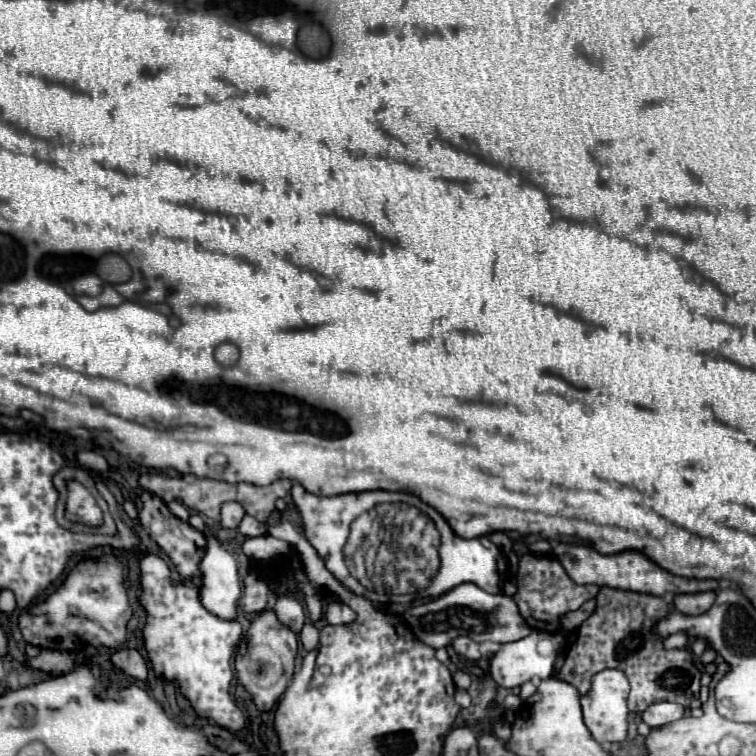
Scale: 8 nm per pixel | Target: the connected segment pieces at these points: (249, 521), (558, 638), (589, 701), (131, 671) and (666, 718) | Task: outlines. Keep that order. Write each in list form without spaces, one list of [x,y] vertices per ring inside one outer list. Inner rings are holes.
[[[245,515],[241,525],[239,525],[239,531],[245,535],[245,537],[259,537],[259,535],[265,535],[267,533],[267,525],[265,523],[259,523],[255,517],[251,515]]]
[[[531,631],[531,635],[515,641],[515,643],[505,643],[497,653],[495,657],[491,659],[491,669],[489,669],[489,675],[493,677],[493,681],[501,687],[507,687],[507,689],[513,689],[513,687],[519,687],[523,685],[525,681],[531,681],[533,677],[539,677],[539,679],[549,679],[553,675],[553,665],[555,665],[555,659],[557,659],[557,653],[559,653],[559,647],[563,643],[563,635],[561,633],[543,633],[543,631]],[[543,639],[543,645],[545,649],[541,651],[539,649],[539,643]]]
[[[605,669],[593,677],[593,687],[591,691],[581,697],[583,705],[583,717],[585,725],[591,731],[593,739],[599,743],[615,743],[615,741],[625,741],[627,737],[627,695],[629,695],[629,681],[623,671],[617,669]]]
[[[119,649],[111,655],[111,663],[115,669],[119,669],[121,673],[137,679],[137,681],[145,681],[147,679],[147,663],[145,659],[139,655],[137,649]]]
[[[653,703],[651,707],[647,707],[647,709],[643,711],[641,719],[643,719],[643,723],[647,723],[651,729],[655,729],[655,727],[663,727],[663,725],[667,725],[667,723],[671,723],[671,721],[681,719],[683,713],[685,713],[685,709],[683,709],[683,705],[679,705],[679,703]]]

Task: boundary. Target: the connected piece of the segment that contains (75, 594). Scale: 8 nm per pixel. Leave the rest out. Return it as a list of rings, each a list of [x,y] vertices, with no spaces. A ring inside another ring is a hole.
[[[101,557],[99,561],[81,561],[63,581],[63,585],[51,593],[43,603],[35,605],[29,613],[31,615],[49,615],[49,613],[69,613],[75,617],[85,617],[93,623],[97,623],[107,635],[101,635],[101,639],[95,639],[91,645],[99,645],[108,649],[117,649],[125,641],[125,631],[127,631],[127,621],[131,617],[131,605],[127,599],[127,589],[123,585],[125,579],[125,569],[119,559],[111,557]]]

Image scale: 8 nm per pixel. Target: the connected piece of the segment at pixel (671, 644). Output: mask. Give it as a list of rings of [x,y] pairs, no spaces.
[[[673,633],[663,639],[663,647],[667,649],[681,649],[681,647],[687,647],[687,643],[689,643],[689,637],[685,633]]]

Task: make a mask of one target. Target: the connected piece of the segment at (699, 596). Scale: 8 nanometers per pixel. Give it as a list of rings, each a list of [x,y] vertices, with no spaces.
[[[705,591],[705,593],[693,593],[693,595],[675,595],[675,609],[685,613],[685,615],[701,615],[709,611],[709,607],[715,603],[715,593]]]

